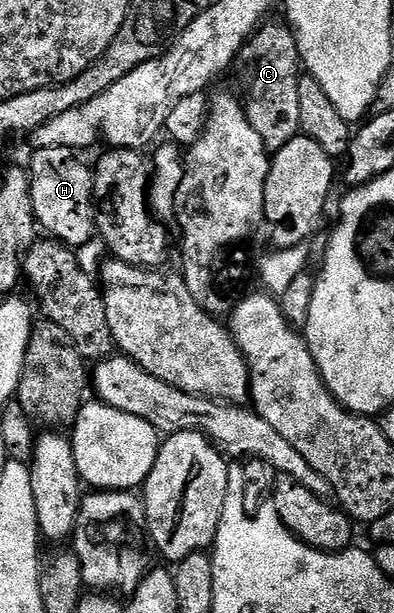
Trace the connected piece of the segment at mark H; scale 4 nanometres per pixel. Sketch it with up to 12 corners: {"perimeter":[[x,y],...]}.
{"perimeter":[[71,147],[31,152],[32,208],[77,249],[97,234],[94,171]]}

